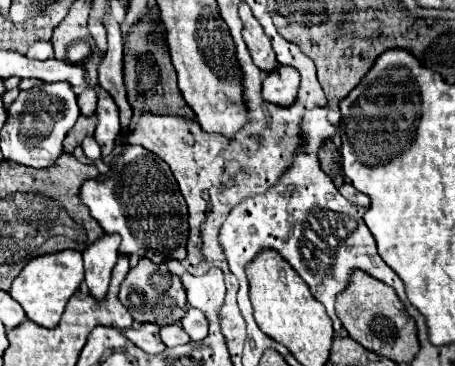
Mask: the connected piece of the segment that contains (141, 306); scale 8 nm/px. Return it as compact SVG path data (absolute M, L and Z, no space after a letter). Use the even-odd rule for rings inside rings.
M146 257L138 259L138 263L128 271L124 283L120 285L120 301L138 323L180 323L186 311L186 291L180 283L180 277L170 273L164 263L158 265Z

